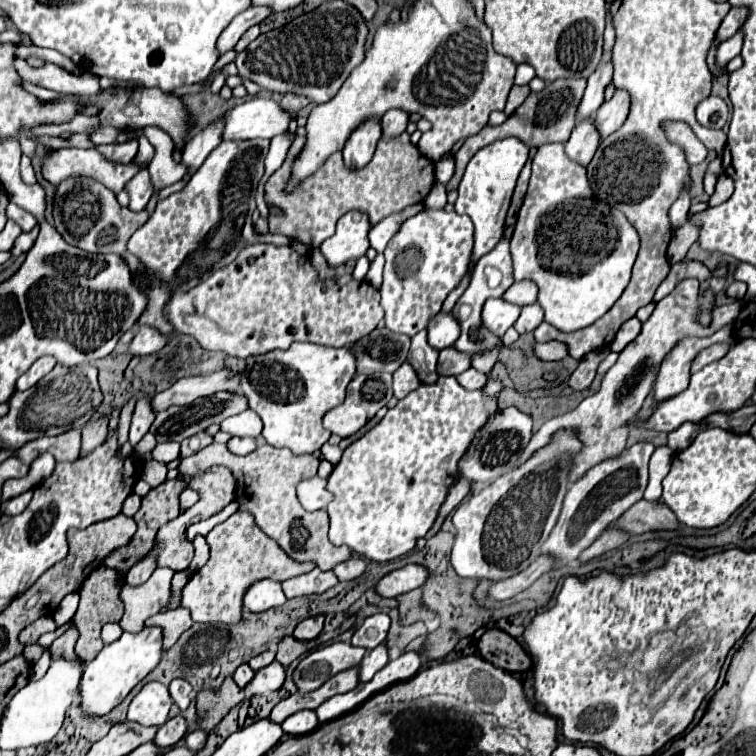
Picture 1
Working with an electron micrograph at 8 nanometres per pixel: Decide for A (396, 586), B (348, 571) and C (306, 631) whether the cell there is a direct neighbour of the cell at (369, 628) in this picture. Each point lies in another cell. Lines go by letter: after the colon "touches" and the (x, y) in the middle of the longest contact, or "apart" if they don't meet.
A: apart
B: apart
C: apart

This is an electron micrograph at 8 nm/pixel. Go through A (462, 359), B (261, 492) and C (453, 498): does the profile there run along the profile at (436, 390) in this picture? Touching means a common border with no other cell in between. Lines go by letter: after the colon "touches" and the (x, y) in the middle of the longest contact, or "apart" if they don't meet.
A: touches (448, 374)
B: touches (330, 539)
C: touches (440, 507)

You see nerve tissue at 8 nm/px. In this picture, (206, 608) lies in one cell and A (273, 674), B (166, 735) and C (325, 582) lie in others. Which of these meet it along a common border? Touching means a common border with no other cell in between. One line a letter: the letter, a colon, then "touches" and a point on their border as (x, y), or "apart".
A: apart
B: apart
C: touches (299, 574)

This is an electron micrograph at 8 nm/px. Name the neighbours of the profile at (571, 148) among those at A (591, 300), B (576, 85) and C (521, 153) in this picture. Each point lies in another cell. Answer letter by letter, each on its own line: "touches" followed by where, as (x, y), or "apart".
A: touches (571, 158)
B: touches (570, 133)
C: apart

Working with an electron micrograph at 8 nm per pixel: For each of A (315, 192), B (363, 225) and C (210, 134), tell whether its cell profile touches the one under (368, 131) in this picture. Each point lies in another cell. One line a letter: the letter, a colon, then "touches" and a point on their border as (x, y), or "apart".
A: touches (363, 166)
B: apart
C: apart

